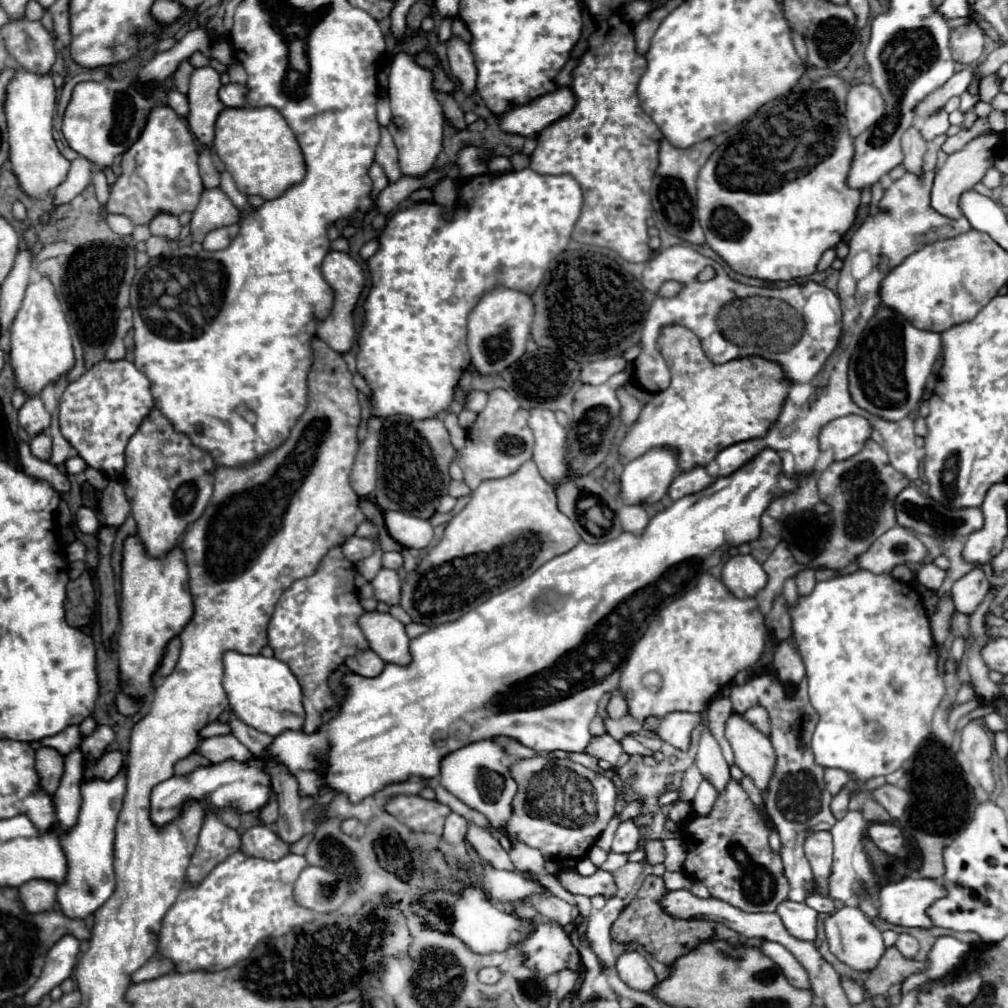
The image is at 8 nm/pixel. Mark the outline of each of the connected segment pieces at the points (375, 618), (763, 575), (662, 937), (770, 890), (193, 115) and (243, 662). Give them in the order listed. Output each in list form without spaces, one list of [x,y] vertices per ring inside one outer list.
[[[367,612],[359,618],[359,626],[369,640],[371,650],[385,662],[385,664],[411,664],[411,650],[409,650],[409,636],[405,626],[393,618],[391,614],[381,612]]]
[[[733,556],[723,566],[723,584],[737,598],[751,598],[767,584],[767,572],[753,556]]]
[[[647,876],[637,892],[637,896],[631,900],[631,904],[619,914],[611,928],[611,938],[619,944],[631,944],[637,942],[641,944],[655,960],[663,962],[667,968],[673,968],[675,960],[693,952],[699,944],[703,942],[715,942],[715,940],[725,940],[733,946],[741,942],[741,936],[735,930],[729,930],[727,926],[713,922],[713,920],[701,920],[701,918],[689,918],[689,920],[679,920],[669,916],[661,908],[661,900],[667,894],[667,888],[663,884],[663,878],[657,876]]]
[[[735,780],[719,794],[713,810],[705,818],[695,818],[685,824],[687,860],[683,872],[705,884],[713,898],[719,898],[743,912],[775,912],[787,900],[789,882],[783,874],[779,854],[769,846],[769,830],[751,804],[747,792]]]
[[[197,68],[189,80],[189,116],[187,124],[201,144],[211,146],[215,134],[215,120],[225,108],[219,100],[221,76],[215,68]]]
[[[227,652],[223,656],[225,664],[225,692],[229,696],[229,704],[239,720],[253,726],[259,732],[279,736],[287,730],[301,730],[305,722],[305,708],[303,708],[303,692],[289,670],[289,666],[277,658],[245,656],[239,652]]]

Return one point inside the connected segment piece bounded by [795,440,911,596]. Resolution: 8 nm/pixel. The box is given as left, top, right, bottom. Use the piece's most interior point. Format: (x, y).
(861, 491)

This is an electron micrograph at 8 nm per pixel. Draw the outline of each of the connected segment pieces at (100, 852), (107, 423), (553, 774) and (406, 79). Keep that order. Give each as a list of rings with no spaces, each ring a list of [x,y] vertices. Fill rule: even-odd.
[[[121,770],[113,780],[91,778],[81,782],[81,810],[77,824],[59,836],[59,844],[67,858],[67,878],[59,884],[57,900],[63,914],[69,918],[87,918],[93,914],[115,888],[113,872],[113,844],[115,844],[115,826],[125,796],[125,770]]]
[[[129,360],[99,362],[77,382],[71,382],[61,396],[61,434],[79,452],[87,466],[119,476],[125,466],[125,446],[139,430],[141,422],[155,408],[149,380]]]
[[[535,756],[513,764],[511,774],[519,784],[519,790],[513,802],[515,814],[511,816],[511,822],[505,828],[511,834],[511,838],[519,838],[527,846],[541,850],[547,858],[581,860],[595,844],[599,834],[605,830],[609,820],[615,816],[615,800],[617,800],[615,784],[607,780],[603,774],[597,774],[581,764],[575,764],[571,760],[549,760],[543,756]]]
[[[397,54],[389,72],[389,100],[391,100],[391,124],[387,126],[393,142],[399,150],[399,166],[403,176],[423,178],[435,166],[443,150],[443,112],[435,100],[431,86],[431,72],[415,64],[413,56]]]

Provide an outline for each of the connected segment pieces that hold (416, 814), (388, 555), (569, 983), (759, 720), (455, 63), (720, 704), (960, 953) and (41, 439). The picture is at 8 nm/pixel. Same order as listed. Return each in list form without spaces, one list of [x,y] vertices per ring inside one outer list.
[[[395,796],[385,804],[385,812],[415,832],[441,836],[445,818],[451,814],[451,808],[437,800],[425,800],[421,796]]]
[[[385,552],[383,554],[383,568],[399,570],[403,566],[403,556],[399,552]]]
[[[571,968],[561,970],[561,972],[559,972],[559,988],[557,988],[557,996],[559,996],[559,998],[563,998],[569,990],[573,990],[573,988],[575,988],[577,980],[579,980],[579,976],[577,976],[577,972],[575,972],[575,970],[571,970]]]
[[[751,706],[751,708],[743,714],[743,718],[745,718],[749,724],[753,724],[761,734],[769,736],[769,732],[771,732],[769,716],[767,716],[765,710],[761,710],[761,706]]]
[[[449,38],[447,56],[453,78],[459,82],[463,94],[471,96],[477,90],[477,68],[473,62],[473,54],[469,46],[459,38]]]
[[[719,696],[717,700],[713,700],[709,704],[709,712],[707,712],[707,718],[709,718],[709,730],[713,734],[713,738],[721,744],[721,750],[723,750],[723,756],[729,764],[733,764],[733,750],[729,746],[729,742],[725,740],[725,722],[727,718],[733,714],[733,706],[731,706],[731,700],[727,696]]]
[[[941,936],[933,950],[929,952],[929,962],[931,966],[919,974],[909,976],[907,980],[903,980],[903,992],[911,992],[913,988],[921,986],[923,982],[931,982],[931,980],[939,980],[947,974],[951,974],[963,960],[965,956],[965,944],[959,942],[957,938],[951,936]]]
[[[37,434],[29,444],[31,444],[33,456],[37,456],[39,460],[47,462],[51,458],[51,438],[47,434]]]

